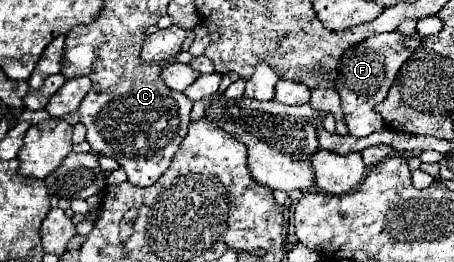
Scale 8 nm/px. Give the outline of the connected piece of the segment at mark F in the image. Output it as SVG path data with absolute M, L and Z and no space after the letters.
M390 32L390 34L376 34L360 42L358 46L350 48L342 56L336 90L342 98L342 112L352 136L362 138L372 132L380 132L384 128L384 120L378 118L374 106L386 98L400 66L412 56L412 52L418 46L420 46L418 34L414 34L412 38L404 38L400 32Z

